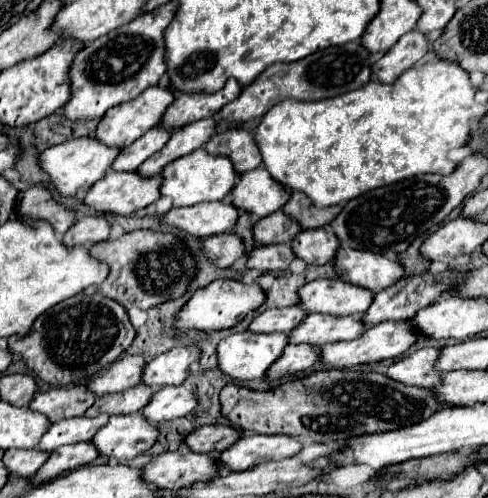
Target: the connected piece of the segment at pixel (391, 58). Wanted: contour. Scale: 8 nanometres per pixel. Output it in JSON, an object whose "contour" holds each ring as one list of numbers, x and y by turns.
{"contour":[[411,30,399,38,399,42,373,64,373,76,379,82,391,84,405,70,417,64,429,52,429,40,419,30]]}

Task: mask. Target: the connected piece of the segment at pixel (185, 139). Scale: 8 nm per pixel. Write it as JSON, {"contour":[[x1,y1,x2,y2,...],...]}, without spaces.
{"contour":[[215,118,209,120,201,120,201,122,193,122,189,126,183,126,181,130,175,130,171,140,151,158,147,158,137,170,143,176,155,176,159,174,169,162,187,156,199,148,203,148,211,136,215,134]]}

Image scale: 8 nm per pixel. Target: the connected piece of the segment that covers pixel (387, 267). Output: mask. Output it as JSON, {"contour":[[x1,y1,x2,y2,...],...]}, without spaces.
{"contour":[[339,248,335,258,337,274,351,284,369,288,373,292,389,288,395,280,405,276,405,268,397,260,389,260,383,254]]}

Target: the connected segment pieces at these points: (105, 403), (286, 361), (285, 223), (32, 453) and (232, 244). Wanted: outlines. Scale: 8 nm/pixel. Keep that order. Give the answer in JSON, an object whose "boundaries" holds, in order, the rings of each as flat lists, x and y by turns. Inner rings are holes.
{"boundaries":[[[137,384,125,392,115,392,113,396,101,396,89,410,87,416,99,414,137,414,145,404,149,404,153,396,153,388,145,388,145,384]],[[287,344,281,358,269,368,267,376,271,380,283,376,297,376,319,362,319,348,309,348,309,344]],[[281,210,261,218,253,228,255,240,259,244,289,244,299,232,301,226,297,224,297,220,289,220,289,216,285,216,285,212]],[[11,448,5,452,3,462,13,476,33,476,49,456,51,452,41,452,39,448,29,448,29,450]],[[233,232,209,236,205,240,203,248,205,248,205,254,209,256,209,260,219,268,229,268,235,260,239,260,245,254,243,238]]]}

